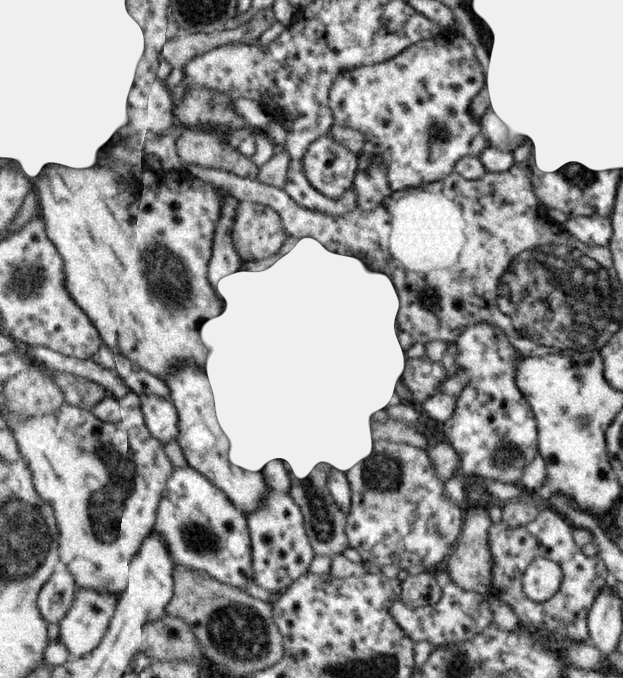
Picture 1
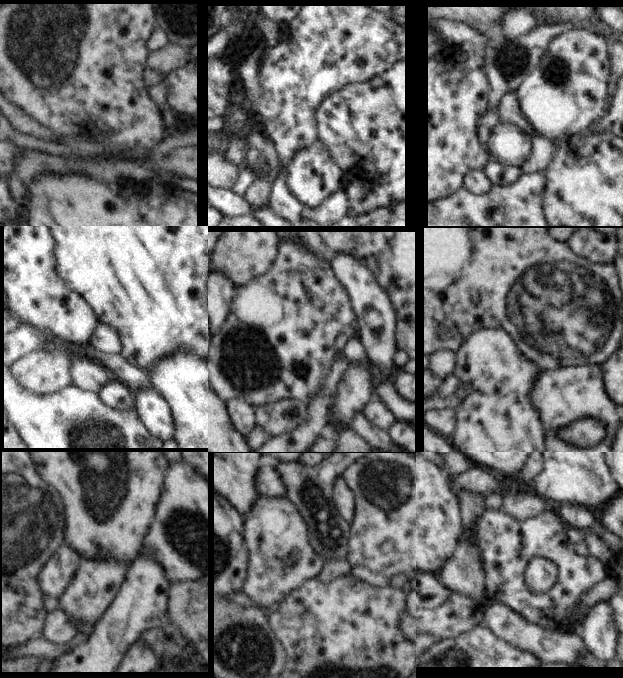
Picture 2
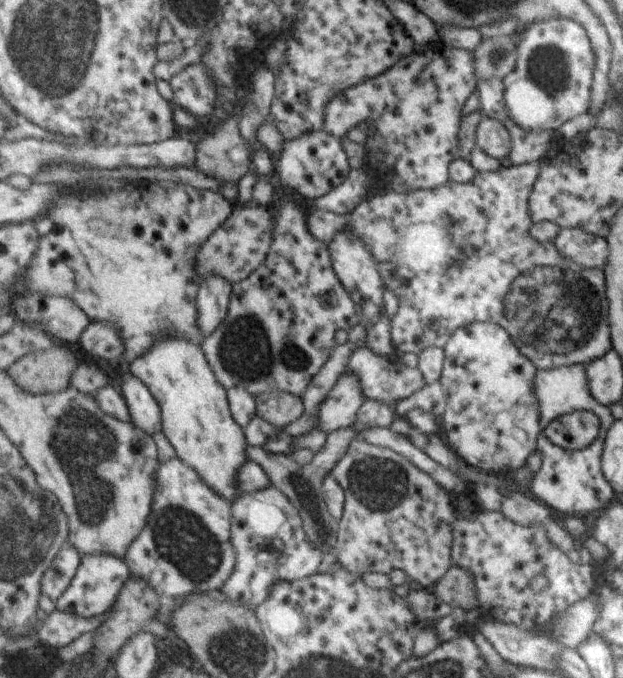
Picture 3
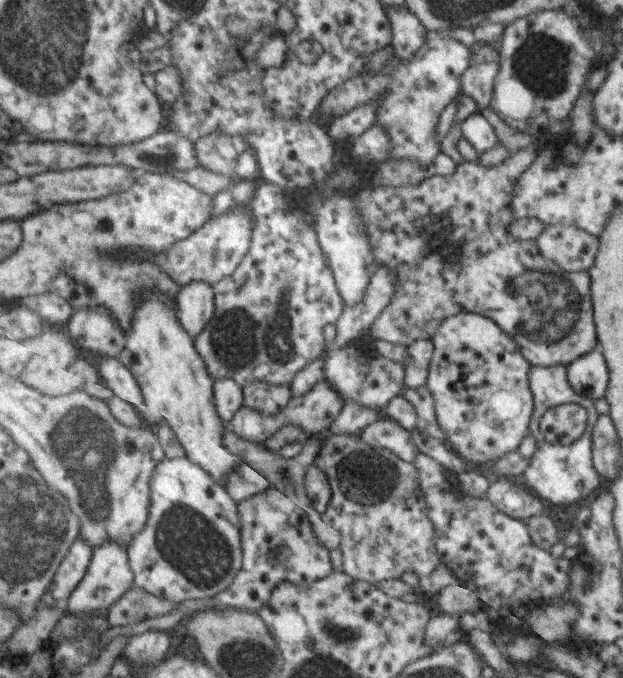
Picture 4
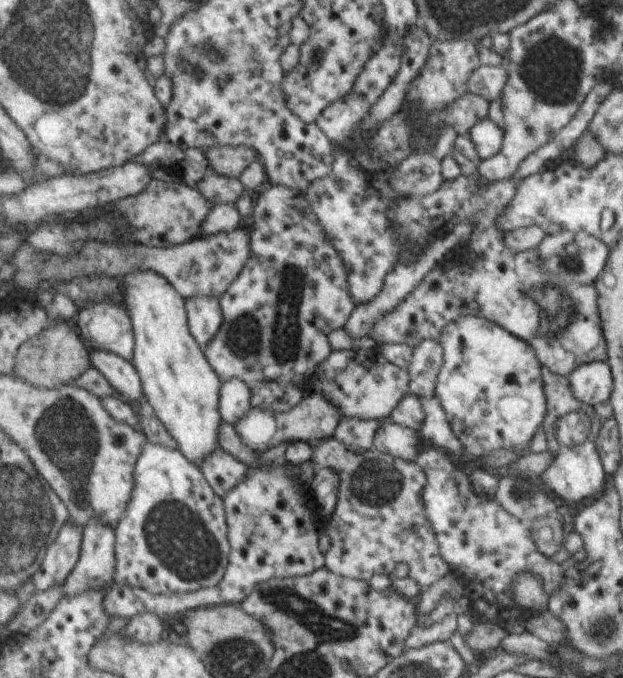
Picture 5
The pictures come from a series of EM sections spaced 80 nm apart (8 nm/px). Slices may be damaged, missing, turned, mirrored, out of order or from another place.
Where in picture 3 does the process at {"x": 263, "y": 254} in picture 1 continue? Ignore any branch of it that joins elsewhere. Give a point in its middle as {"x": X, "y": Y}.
{"x": 237, "y": 251}

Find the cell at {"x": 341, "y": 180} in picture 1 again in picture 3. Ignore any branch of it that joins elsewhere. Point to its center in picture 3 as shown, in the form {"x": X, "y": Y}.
{"x": 316, "y": 165}

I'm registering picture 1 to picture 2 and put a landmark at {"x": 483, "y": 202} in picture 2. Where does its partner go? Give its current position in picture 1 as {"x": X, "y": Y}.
{"x": 471, "y": 185}

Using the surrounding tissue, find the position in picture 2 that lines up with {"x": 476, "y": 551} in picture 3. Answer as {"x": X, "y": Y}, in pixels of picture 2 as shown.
{"x": 477, "y": 540}

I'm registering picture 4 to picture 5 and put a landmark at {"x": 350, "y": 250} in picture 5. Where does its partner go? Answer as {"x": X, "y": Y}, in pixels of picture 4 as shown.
{"x": 340, "y": 245}

